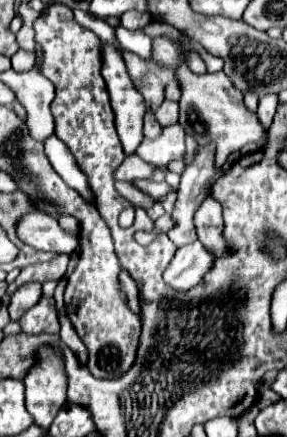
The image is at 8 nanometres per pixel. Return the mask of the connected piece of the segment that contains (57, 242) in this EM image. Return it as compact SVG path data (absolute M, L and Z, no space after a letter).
M41 211L19 217L17 237L37 251L59 251L59 254L71 257L79 249L78 237L65 233L53 217Z

